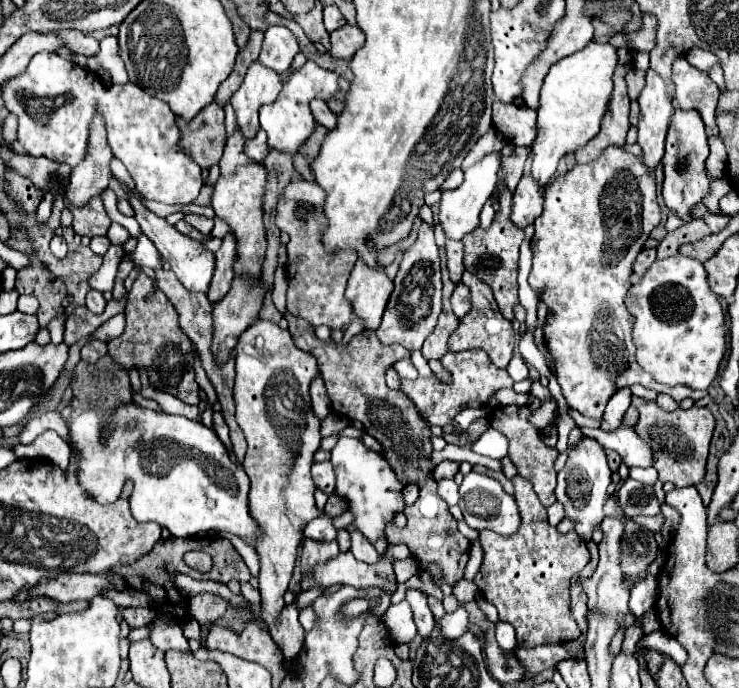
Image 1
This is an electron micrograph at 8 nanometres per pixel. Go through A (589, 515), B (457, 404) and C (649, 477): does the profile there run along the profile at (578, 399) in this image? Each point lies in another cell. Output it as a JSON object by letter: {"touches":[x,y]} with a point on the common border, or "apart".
{"A":"apart","B":"apart","C":"apart"}

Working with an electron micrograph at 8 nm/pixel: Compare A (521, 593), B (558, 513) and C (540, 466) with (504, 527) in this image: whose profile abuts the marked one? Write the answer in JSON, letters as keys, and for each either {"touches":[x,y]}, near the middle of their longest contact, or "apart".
{"A":{"touches":[514,532]},"B":"apart","C":"apart"}

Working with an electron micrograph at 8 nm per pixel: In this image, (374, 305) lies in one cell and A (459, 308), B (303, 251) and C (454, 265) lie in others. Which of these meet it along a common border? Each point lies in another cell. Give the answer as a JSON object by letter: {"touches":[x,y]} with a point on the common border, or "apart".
{"A":"apart","B":{"touches":[345,289]},"C":"apart"}

